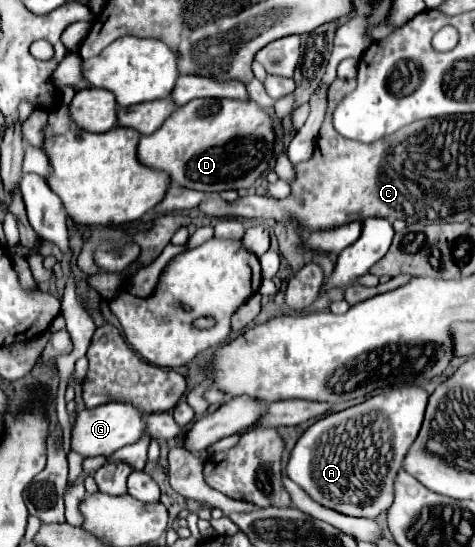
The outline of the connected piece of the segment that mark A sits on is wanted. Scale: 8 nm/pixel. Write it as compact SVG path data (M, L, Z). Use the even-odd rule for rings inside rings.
M400 387L400 389L388 389L376 397L370 397L360 405L318 419L314 425L310 425L304 431L304 435L294 445L286 465L286 475L322 507L328 507L332 511L350 517L376 519L378 515L386 513L394 501L394 479L402 467L404 455L418 437L424 419L426 401L428 395L424 389Z

